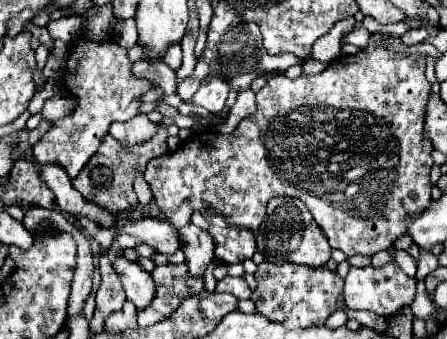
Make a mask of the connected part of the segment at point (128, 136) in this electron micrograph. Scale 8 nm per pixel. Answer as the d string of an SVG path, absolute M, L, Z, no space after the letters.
M139 113L137 117L123 121L123 123L111 123L111 127L109 127L109 133L123 145L143 143L149 137L153 137L155 131L157 131L157 125L151 123L145 113Z

